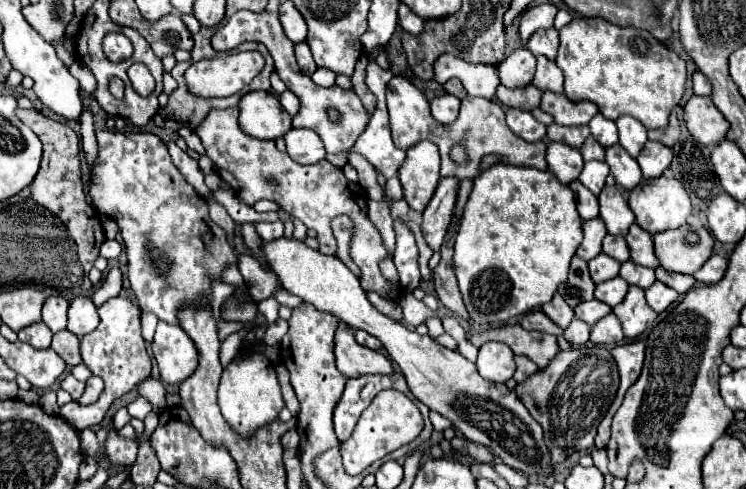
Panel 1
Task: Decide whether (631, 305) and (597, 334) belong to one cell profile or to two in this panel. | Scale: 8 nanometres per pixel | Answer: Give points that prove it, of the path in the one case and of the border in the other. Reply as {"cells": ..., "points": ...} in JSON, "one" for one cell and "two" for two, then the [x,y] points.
{"cells":"two","points":[[612,312],[620,319],[625,339]]}

